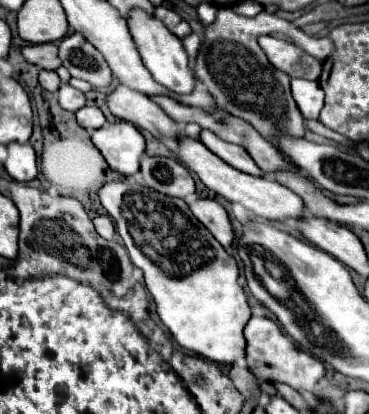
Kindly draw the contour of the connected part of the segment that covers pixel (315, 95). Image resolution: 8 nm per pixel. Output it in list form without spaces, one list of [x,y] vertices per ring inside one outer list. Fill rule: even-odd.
[[[291,79],[291,91],[293,91],[293,99],[297,101],[303,117],[317,119],[323,107],[323,97],[325,97],[319,83],[309,81],[309,79]]]

